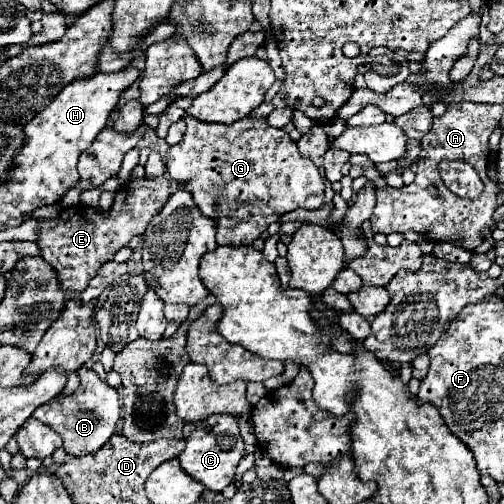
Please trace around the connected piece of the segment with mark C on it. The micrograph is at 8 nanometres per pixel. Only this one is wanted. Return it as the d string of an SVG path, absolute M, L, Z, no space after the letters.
M211 415L197 425L197 429L189 435L183 453L179 455L181 467L199 483L203 483L209 491L221 493L235 475L235 467L243 457L243 441L239 439L237 419L233 415Z

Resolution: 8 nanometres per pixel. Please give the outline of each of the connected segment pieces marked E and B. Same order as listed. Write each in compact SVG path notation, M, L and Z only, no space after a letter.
M145 177L123 183L107 215L101 215L89 209L87 205L63 209L59 219L47 223L41 221L39 241L37 241L41 247L41 257L55 267L63 289L83 291L87 283L97 275L101 265L113 259L117 249L129 245L131 237L143 235L147 223L163 209L163 203L167 203L169 195L171 195L171 185L165 177L157 179Z
M87 367L79 369L79 377L81 377L81 385L73 395L61 401L53 399L41 405L31 415L33 419L53 427L53 431L57 431L63 439L63 449L73 457L99 451L109 441L109 437L115 433L117 423L119 423L119 413L121 413L121 403L119 403L119 395L115 387L109 387L95 371Z

